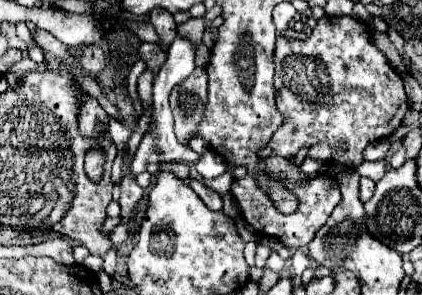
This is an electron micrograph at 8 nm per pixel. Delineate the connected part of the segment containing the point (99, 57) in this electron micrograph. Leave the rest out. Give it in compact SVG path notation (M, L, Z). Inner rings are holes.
M81 46L81 56L75 58L91 76L97 76L105 68L105 54L99 46Z

